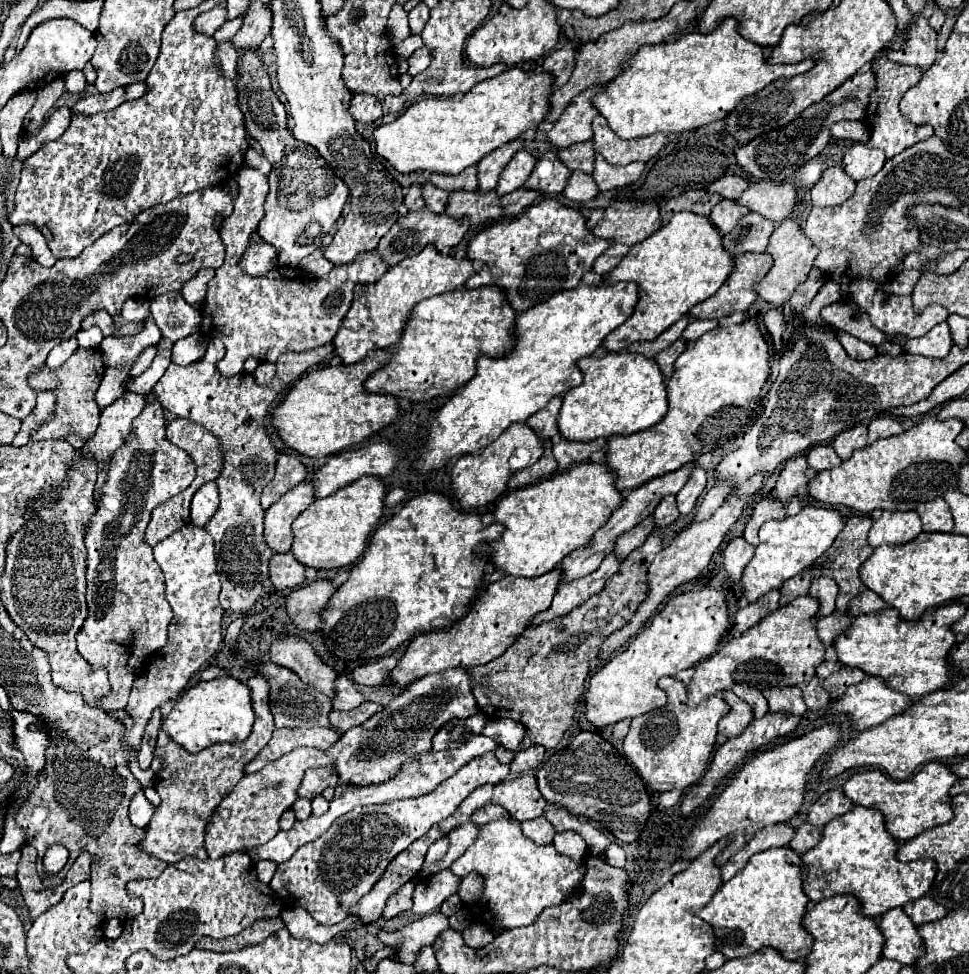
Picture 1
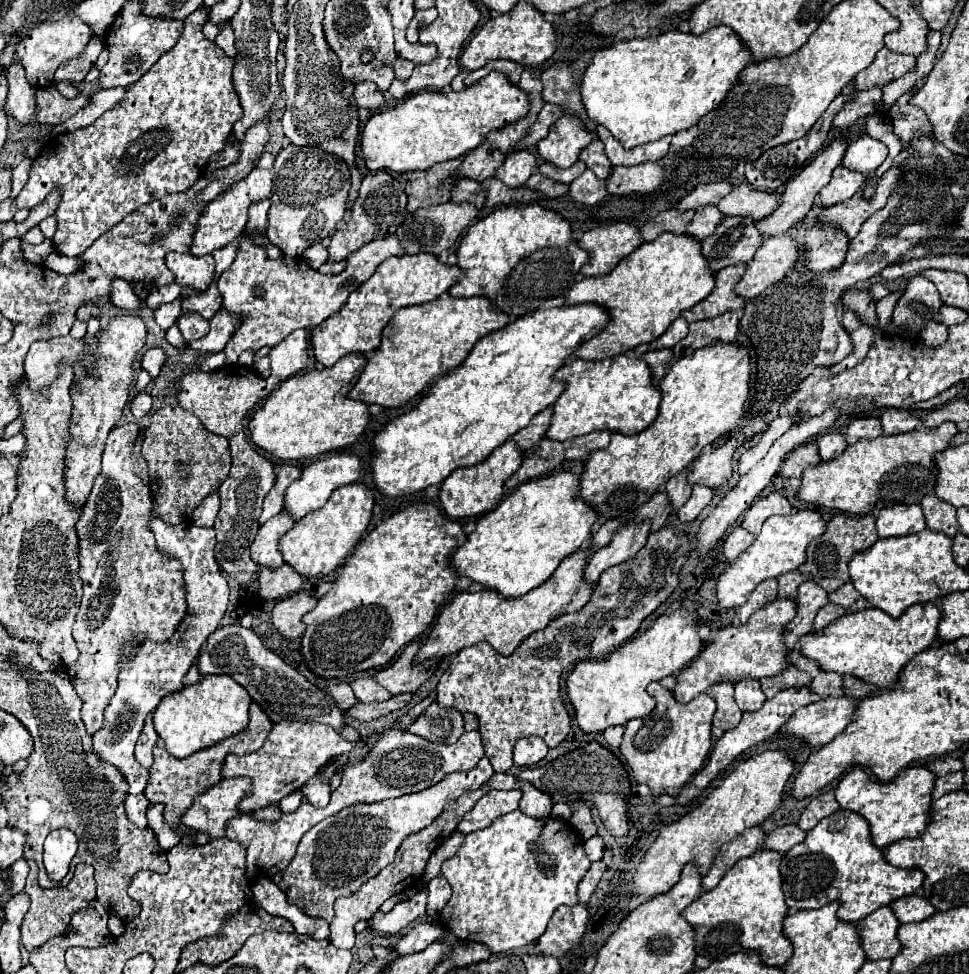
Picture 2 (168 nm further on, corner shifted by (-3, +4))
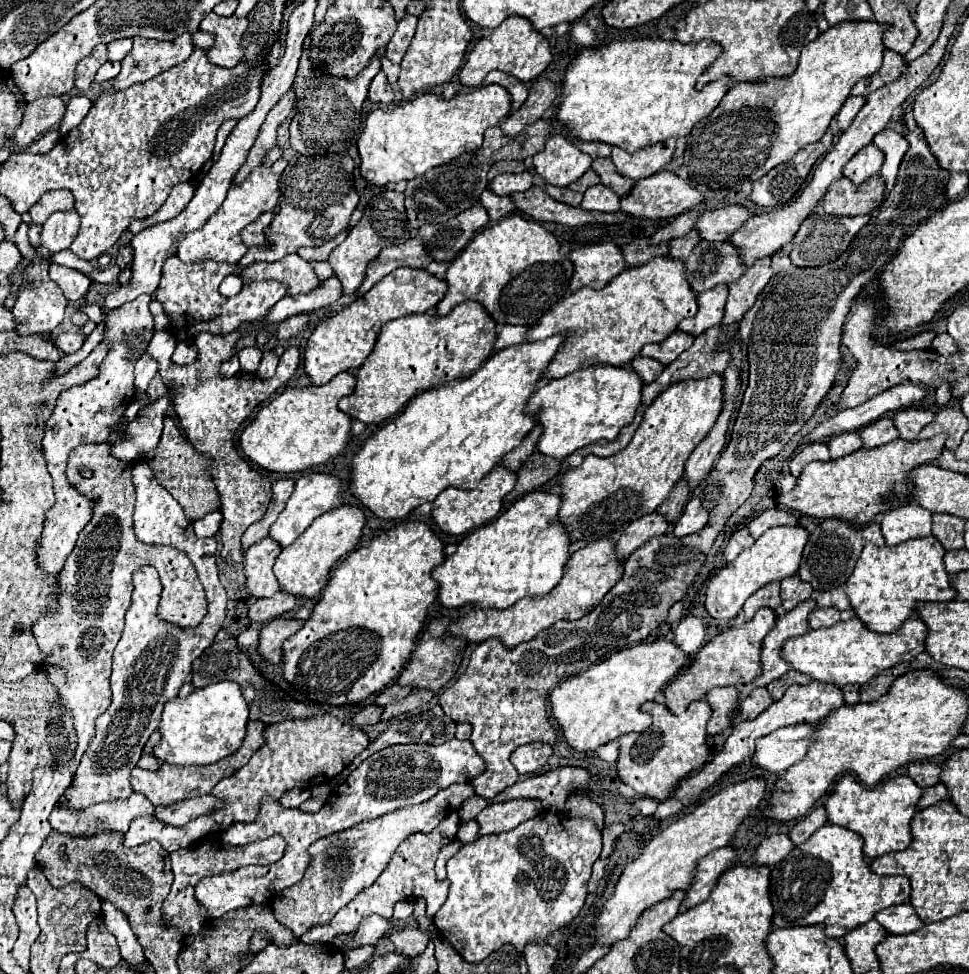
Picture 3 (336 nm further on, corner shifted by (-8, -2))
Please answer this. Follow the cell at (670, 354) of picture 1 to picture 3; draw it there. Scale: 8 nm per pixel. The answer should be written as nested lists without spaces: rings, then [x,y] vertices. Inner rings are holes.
[[[638,355],[638,357],[632,361],[632,367],[634,367],[634,371],[642,377],[644,383],[652,383],[652,381],[664,371],[664,365],[660,365],[660,361],[648,359],[648,357],[642,357],[642,355]]]

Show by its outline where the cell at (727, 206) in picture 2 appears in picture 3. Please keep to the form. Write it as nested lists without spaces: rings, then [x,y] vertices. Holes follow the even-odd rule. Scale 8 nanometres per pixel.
[[[726,205],[720,209],[706,211],[698,223],[696,229],[700,231],[700,237],[706,241],[726,241],[732,231],[738,231],[748,219],[752,219],[756,213],[742,205]]]

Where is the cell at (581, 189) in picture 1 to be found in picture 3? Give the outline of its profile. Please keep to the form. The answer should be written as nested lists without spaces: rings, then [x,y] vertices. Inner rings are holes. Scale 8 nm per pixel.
[[[598,183],[584,193],[582,207],[588,211],[602,211],[602,213],[616,213],[620,209],[620,197],[610,191],[606,185]]]

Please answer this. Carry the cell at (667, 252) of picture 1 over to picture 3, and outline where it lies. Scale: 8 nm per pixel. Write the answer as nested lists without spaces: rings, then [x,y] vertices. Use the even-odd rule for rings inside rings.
[[[664,255],[654,257],[640,267],[622,271],[600,291],[582,287],[566,299],[558,301],[552,311],[540,317],[536,327],[526,335],[526,341],[546,339],[552,333],[566,331],[566,341],[544,371],[544,377],[548,379],[560,379],[594,363],[624,367],[640,353],[644,345],[664,341],[670,333],[676,331],[682,319],[694,317],[698,311],[696,295],[698,293],[688,287],[684,261],[668,259]]]

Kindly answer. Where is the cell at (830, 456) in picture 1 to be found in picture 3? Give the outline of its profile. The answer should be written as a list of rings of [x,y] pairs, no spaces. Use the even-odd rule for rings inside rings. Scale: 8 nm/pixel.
[[[840,433],[840,435],[832,437],[830,443],[828,443],[828,449],[830,449],[830,457],[832,459],[850,455],[850,453],[854,453],[860,447],[862,447],[862,441],[860,441],[860,435],[858,433]]]

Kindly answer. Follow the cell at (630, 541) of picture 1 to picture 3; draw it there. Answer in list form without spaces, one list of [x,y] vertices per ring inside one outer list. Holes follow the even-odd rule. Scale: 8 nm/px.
[[[680,479],[680,481],[674,485],[670,497],[656,509],[656,513],[664,515],[668,523],[674,523],[674,521],[682,515],[686,501],[688,501],[688,485],[684,483],[684,479]]]

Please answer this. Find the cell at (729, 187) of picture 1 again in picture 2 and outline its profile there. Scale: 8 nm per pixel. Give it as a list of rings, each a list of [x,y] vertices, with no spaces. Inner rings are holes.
[[[721,181],[721,183],[709,183],[709,185],[699,185],[693,193],[689,193],[677,207],[679,213],[689,211],[689,209],[701,209],[705,205],[717,205],[727,193],[731,191],[731,185]]]

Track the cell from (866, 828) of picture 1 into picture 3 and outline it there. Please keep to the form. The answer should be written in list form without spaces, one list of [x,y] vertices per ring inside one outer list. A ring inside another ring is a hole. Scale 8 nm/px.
[[[826,823],[806,843],[794,847],[784,861],[772,865],[770,895],[774,903],[774,925],[796,927],[824,923],[826,935],[840,939],[874,919],[876,911],[906,903],[910,899],[910,879],[876,875],[866,863],[862,847],[864,841],[854,831]]]

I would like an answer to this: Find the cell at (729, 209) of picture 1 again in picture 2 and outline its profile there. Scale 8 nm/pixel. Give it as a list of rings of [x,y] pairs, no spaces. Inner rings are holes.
[[[707,205],[703,209],[697,209],[691,223],[687,225],[687,235],[695,237],[697,241],[703,241],[705,237],[709,237],[709,233],[715,231],[715,225],[719,225],[719,221],[723,221],[725,217],[717,211],[717,207]]]

